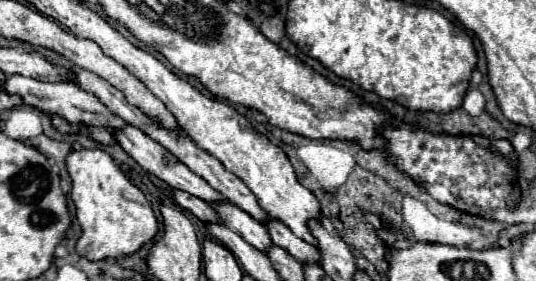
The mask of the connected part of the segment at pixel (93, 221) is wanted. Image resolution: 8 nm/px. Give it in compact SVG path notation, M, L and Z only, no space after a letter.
M100 148L72 150L66 156L66 170L72 178L70 198L76 206L76 220L82 234L76 242L76 252L88 260L120 258L134 254L142 244L158 232L156 216L144 194L130 184L122 170L112 162L112 158Z

